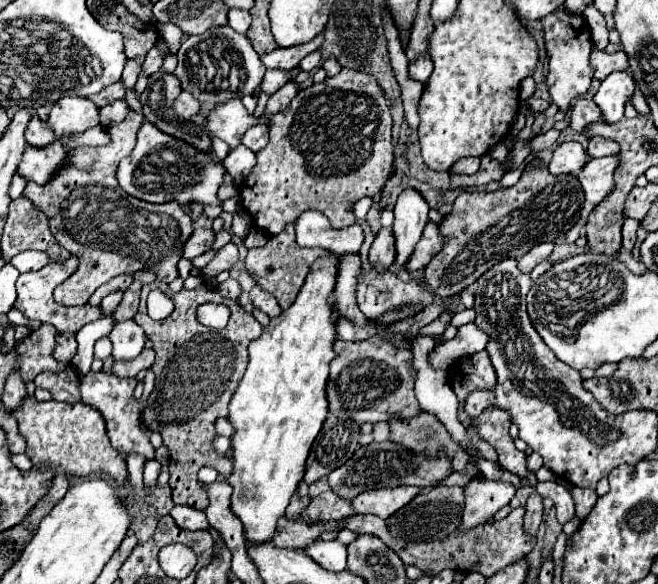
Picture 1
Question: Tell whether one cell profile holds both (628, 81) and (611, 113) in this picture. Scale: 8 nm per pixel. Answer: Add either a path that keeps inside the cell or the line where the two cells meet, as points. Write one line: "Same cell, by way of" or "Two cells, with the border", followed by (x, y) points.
Same cell, by way of (608, 105)

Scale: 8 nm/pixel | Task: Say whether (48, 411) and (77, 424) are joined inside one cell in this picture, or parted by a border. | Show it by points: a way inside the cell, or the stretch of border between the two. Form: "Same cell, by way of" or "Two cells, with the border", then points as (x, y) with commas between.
Same cell, by way of (60, 425)

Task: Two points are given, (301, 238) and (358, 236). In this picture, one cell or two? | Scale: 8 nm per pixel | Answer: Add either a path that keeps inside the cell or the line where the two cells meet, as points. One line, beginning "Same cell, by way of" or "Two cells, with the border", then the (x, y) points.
Same cell, by way of (329, 234)

